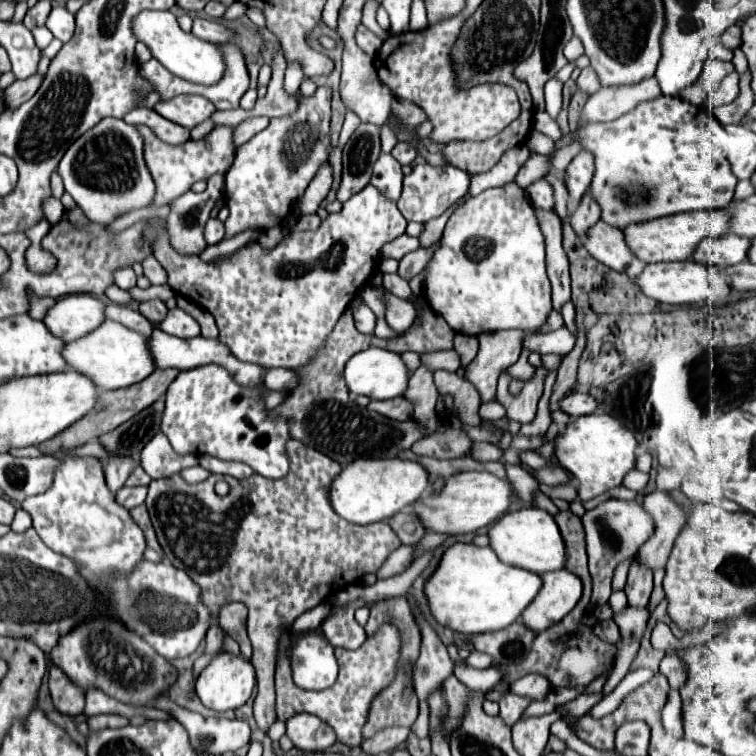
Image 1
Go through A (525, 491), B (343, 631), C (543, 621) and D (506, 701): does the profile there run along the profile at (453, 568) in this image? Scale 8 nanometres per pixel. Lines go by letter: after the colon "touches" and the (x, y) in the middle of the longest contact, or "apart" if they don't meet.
A: apart
B: apart
C: touches (534, 599)
D: apart

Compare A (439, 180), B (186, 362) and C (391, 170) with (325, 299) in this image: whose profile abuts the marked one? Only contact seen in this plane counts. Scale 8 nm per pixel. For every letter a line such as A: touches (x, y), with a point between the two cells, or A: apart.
A: touches (401, 213)
B: touches (236, 356)
C: touches (382, 194)

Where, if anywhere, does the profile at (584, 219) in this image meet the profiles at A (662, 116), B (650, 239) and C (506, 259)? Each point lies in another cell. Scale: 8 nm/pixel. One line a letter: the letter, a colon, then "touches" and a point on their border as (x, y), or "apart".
A: touches (596, 204)
B: apart
C: apart

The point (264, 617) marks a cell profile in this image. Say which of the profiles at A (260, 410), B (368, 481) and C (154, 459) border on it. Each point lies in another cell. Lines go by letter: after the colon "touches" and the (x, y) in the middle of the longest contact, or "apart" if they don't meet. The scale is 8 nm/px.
A: touches (289, 465)
B: touches (342, 516)
C: touches (165, 477)

